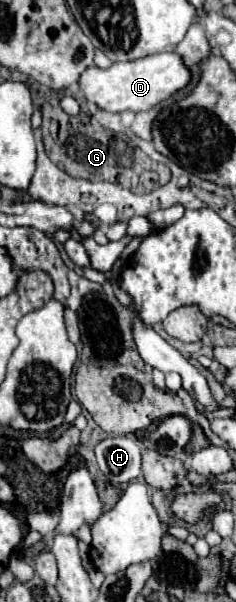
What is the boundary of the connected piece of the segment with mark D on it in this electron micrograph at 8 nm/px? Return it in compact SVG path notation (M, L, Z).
M165 51L127 63L113 63L109 69L97 69L93 65L83 71L79 85L87 101L95 103L105 111L121 113L121 111L147 111L163 103L165 99L173 97L183 87L187 87L189 81L191 81L191 71L183 63L181 55L173 51Z

